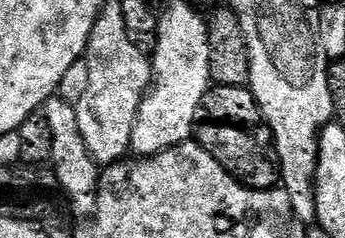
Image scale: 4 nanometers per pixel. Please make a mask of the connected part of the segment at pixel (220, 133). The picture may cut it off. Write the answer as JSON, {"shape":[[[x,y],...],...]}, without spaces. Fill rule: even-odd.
{"shape":[[[213,86],[205,93],[199,102],[199,110],[195,114],[193,136],[215,162],[219,162],[228,170],[239,183],[255,189],[270,189],[278,187],[281,169],[277,162],[277,149],[273,147],[273,131],[265,123],[261,108],[248,87],[242,86]]]}

